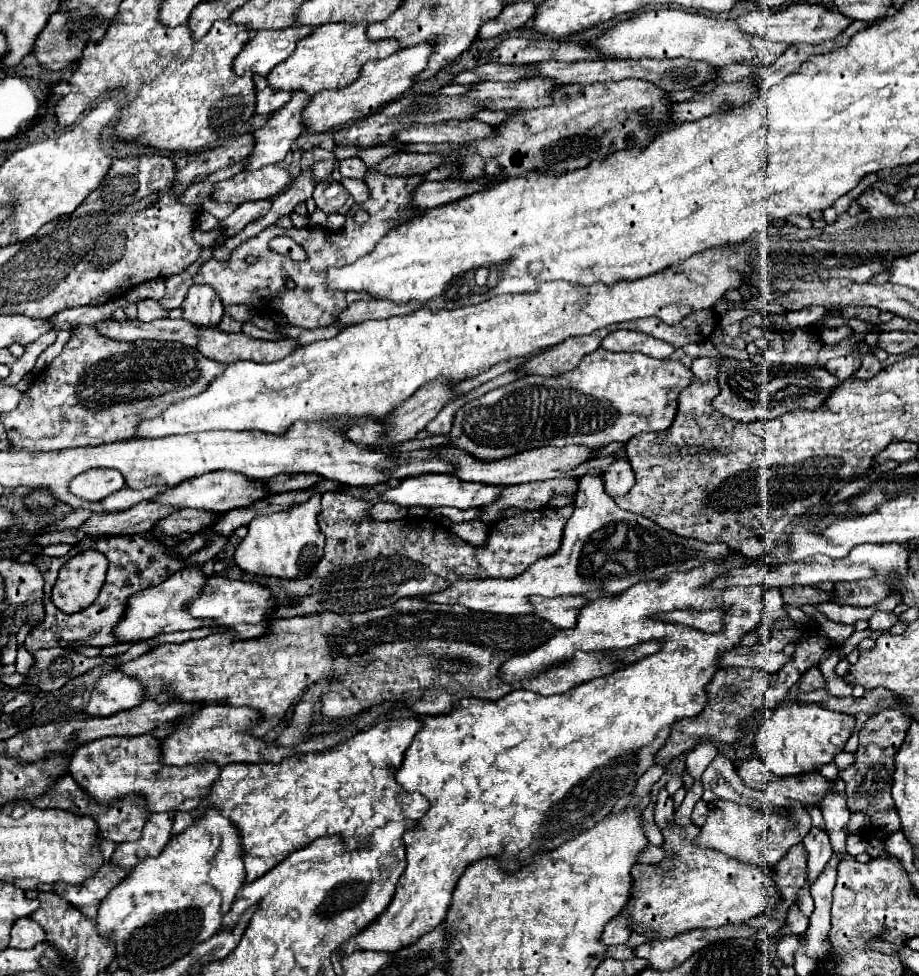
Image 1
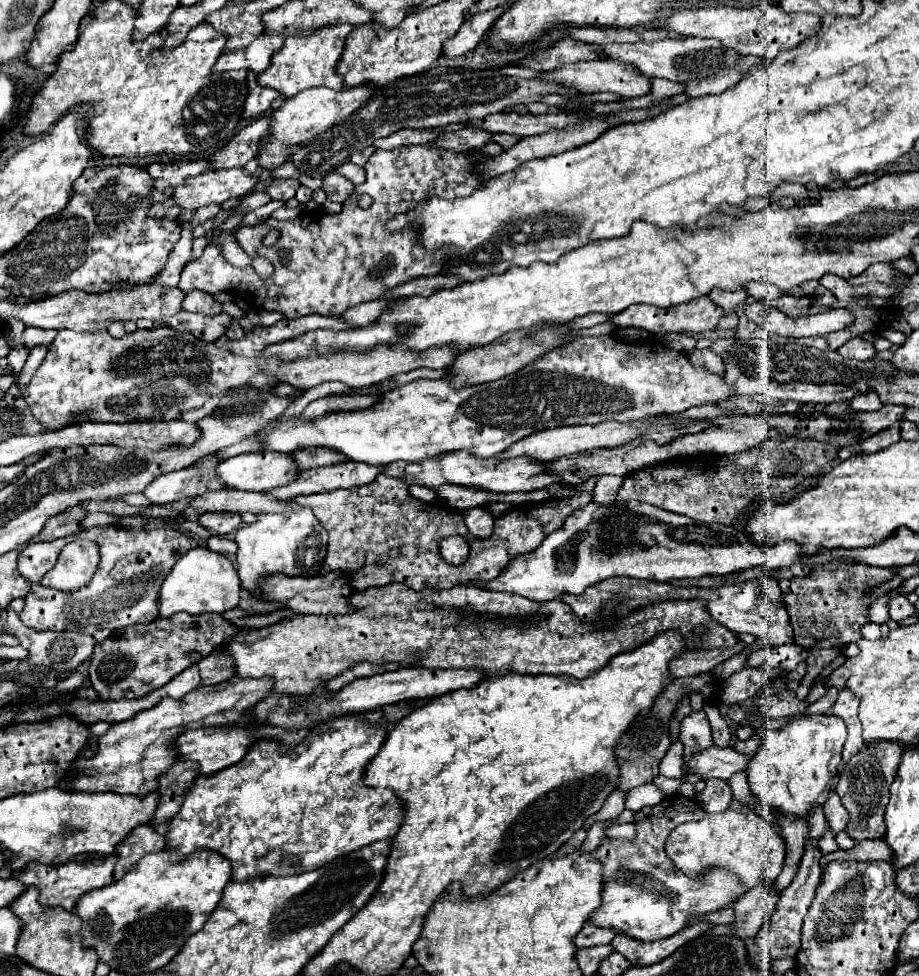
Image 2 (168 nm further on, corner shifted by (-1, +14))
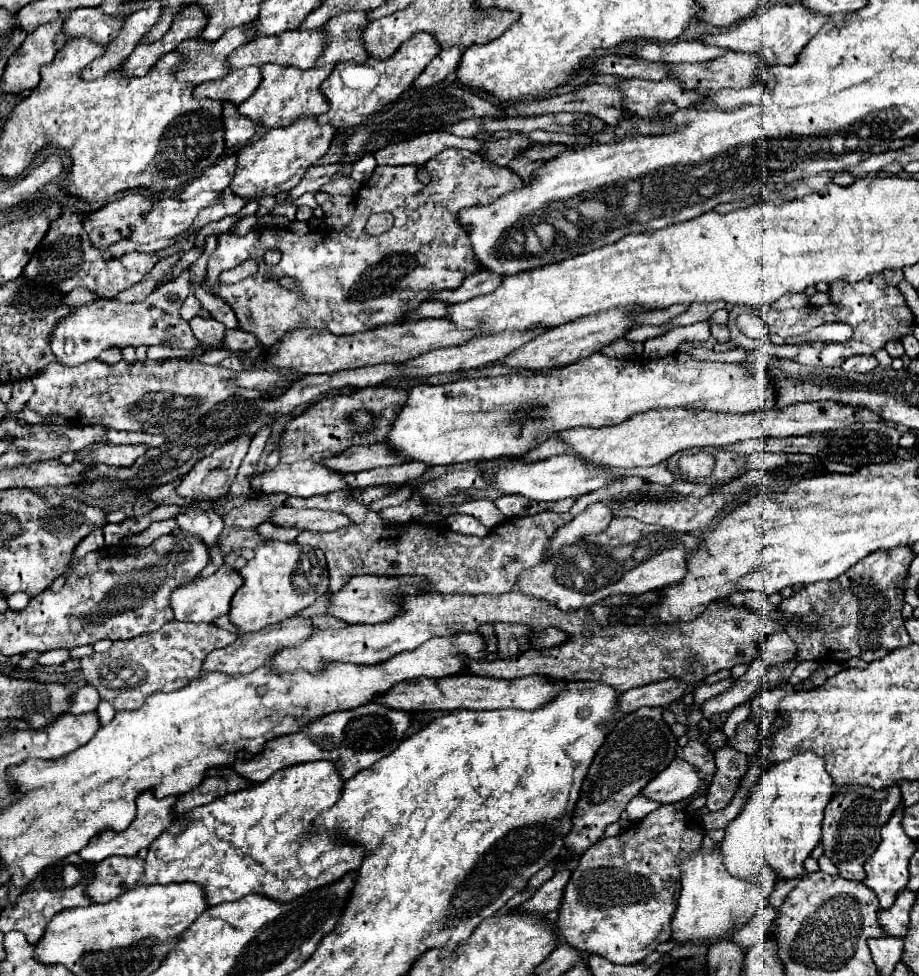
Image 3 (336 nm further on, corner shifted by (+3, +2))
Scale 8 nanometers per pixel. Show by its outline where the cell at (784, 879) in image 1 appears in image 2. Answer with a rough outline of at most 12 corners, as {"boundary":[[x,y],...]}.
{"boundary":[[770,884],[748,890],[732,908],[732,934],[754,938],[774,914]]}

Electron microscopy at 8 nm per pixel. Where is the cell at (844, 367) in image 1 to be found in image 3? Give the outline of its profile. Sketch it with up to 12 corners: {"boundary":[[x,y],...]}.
{"boundary":[[874,356],[846,358],[844,370],[870,372],[878,362]]}

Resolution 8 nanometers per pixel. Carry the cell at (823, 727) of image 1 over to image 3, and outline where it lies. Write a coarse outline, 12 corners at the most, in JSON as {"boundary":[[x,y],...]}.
{"boundary":[[826,756],[770,766],[720,842],[730,874],[794,878],[836,792]]}

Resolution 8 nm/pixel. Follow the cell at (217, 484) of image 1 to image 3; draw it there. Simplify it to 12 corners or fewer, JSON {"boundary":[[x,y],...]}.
{"boundary":[[316,462],[252,474],[252,490],[302,498],[346,488]]}

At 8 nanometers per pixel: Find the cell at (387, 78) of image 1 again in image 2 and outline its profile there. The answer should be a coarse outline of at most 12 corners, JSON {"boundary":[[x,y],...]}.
{"boundary":[[372,84],[298,92],[272,112],[256,156],[280,168],[292,148],[344,122]]}

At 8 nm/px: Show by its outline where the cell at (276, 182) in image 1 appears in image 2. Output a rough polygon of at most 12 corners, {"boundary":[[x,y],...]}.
{"boundary":[[244,168],[206,170],[172,192],[182,210],[222,204],[254,190]]}

